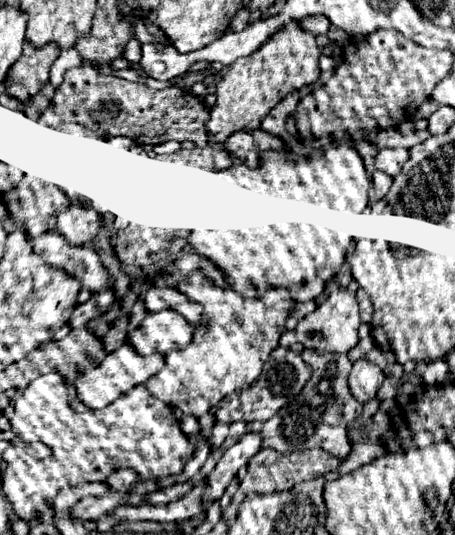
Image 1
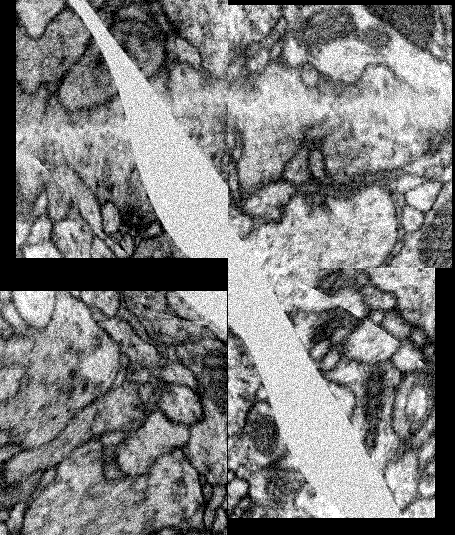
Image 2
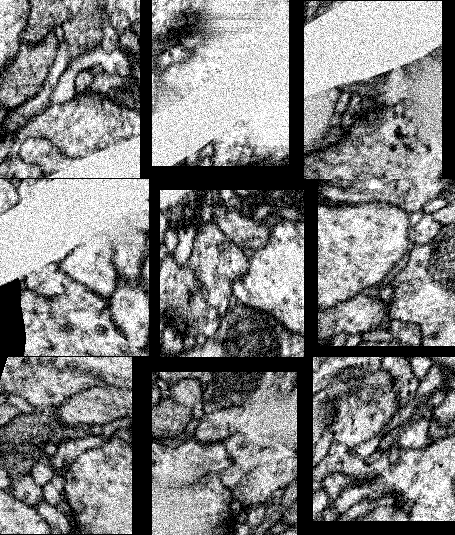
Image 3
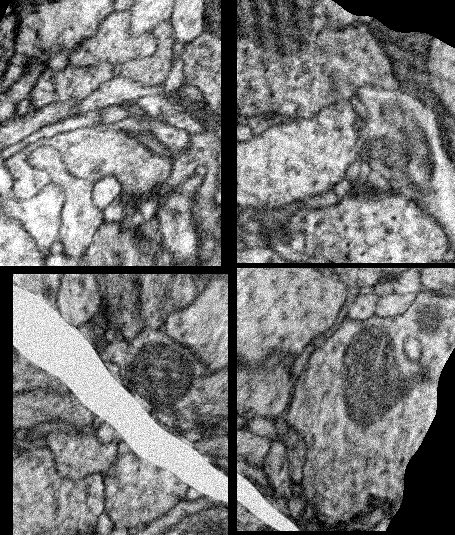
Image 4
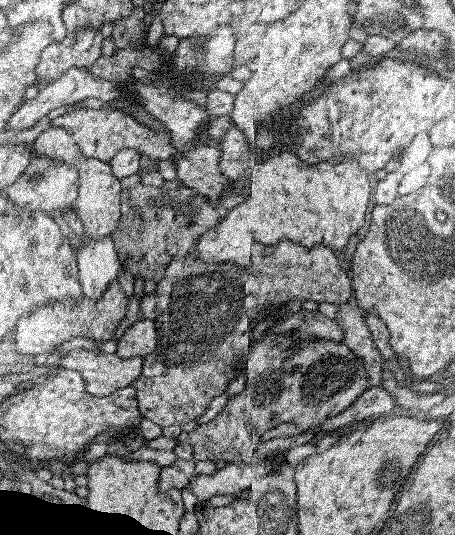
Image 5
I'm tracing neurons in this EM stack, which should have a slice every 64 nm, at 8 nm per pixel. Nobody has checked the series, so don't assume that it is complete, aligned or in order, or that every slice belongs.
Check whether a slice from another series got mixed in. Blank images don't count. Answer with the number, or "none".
none

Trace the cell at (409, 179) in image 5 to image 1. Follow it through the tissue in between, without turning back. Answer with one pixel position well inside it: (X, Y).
(392, 160)

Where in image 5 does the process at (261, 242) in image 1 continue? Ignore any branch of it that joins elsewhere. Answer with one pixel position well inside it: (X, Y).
(284, 197)

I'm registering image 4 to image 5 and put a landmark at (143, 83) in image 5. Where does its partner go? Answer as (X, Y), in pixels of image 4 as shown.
(149, 108)

